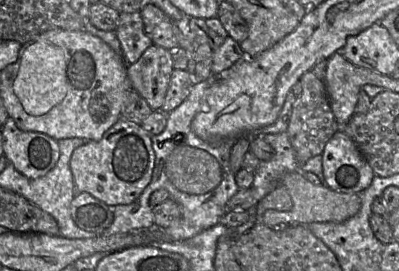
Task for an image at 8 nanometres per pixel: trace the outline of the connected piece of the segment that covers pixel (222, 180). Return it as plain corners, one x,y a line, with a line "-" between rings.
213,74
213,75
211,75
209,78
207,78
207,79
205,79
205,80
203,80
203,81
201,81
201,82
195,82
194,85
192,86
191,90
190,90
190,94
188,95
188,97
187,97
177,108
175,108
175,109
172,110
171,112
167,113
167,124
166,124
165,129
164,129
160,134
153,135
153,136
151,137
152,148
153,148
154,153
155,153
155,164
154,164
154,168
153,168
153,172
152,172
152,179
151,179
149,185
147,186
147,191
146,191
146,192
148,192
148,194
150,194
150,195
148,196
148,198
147,198
147,202
150,201
150,196
151,196
151,194
152,194
154,191
156,191
156,190
158,190
158,189
165,189
165,190
167,190
167,191
170,193
171,198
179,205
180,210
181,210
181,214
182,214
181,220
180,220
177,224
175,224
175,225
170,225
170,226
168,226
168,227
166,227
166,228
160,228
160,227
157,227
157,226
154,226
154,227
150,228
150,229
155,229
157,232
159,232
163,239
185,240
185,239
191,238
192,236
194,236
194,235
196,235
196,234
198,234
198,233
200,233
200,232
202,232
202,231
204,231
204,230
206,230
206,229
208,229
208,228
210,228
210,227
215,226
216,224
218,224
218,223
221,221
222,217
223,217
224,214
226,213
225,210
226,210
226,203
227,203
227,201
228,201
228,200
237,192
237,190
239,189
239,187
237,186
237,182
236,182
236,173
234,173
234,172
232,171
232,169
231,169
231,167
230,167
230,162
229,162
229,160
230,160
230,154
231,154
231,153
230,153
230,150
231,150
231,147
232,147
232,144
233,144
233,141
234,141
234,140
224,140
224,141
221,141
221,142
218,143
218,144
210,144
210,143
208,143
208,142
206,142
206,141
204,141
204,140
202,140
201,138
199,138
199,137
192,131
192,129
191,129
191,122
192,122
192,119
194,118
195,114
196,114
196,113
198,112
198,110
199,110
200,103
201,103
201,99
202,99
202,97
203,97
204,92
205,92
209,87
211,87
211,85
213,85
213,83
216,81
216,79
217,79
217,76

